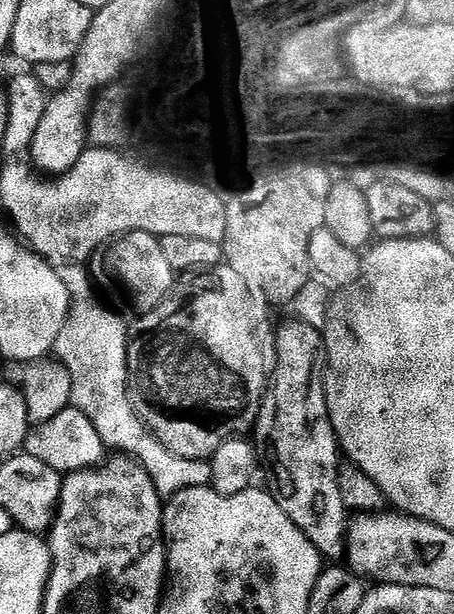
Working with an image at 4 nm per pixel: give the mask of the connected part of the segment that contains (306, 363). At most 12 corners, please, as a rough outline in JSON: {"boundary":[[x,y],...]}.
{"boundary":[[301,321],[274,336],[256,432],[290,482],[282,508],[323,560],[348,508],[326,400],[326,345]]}

